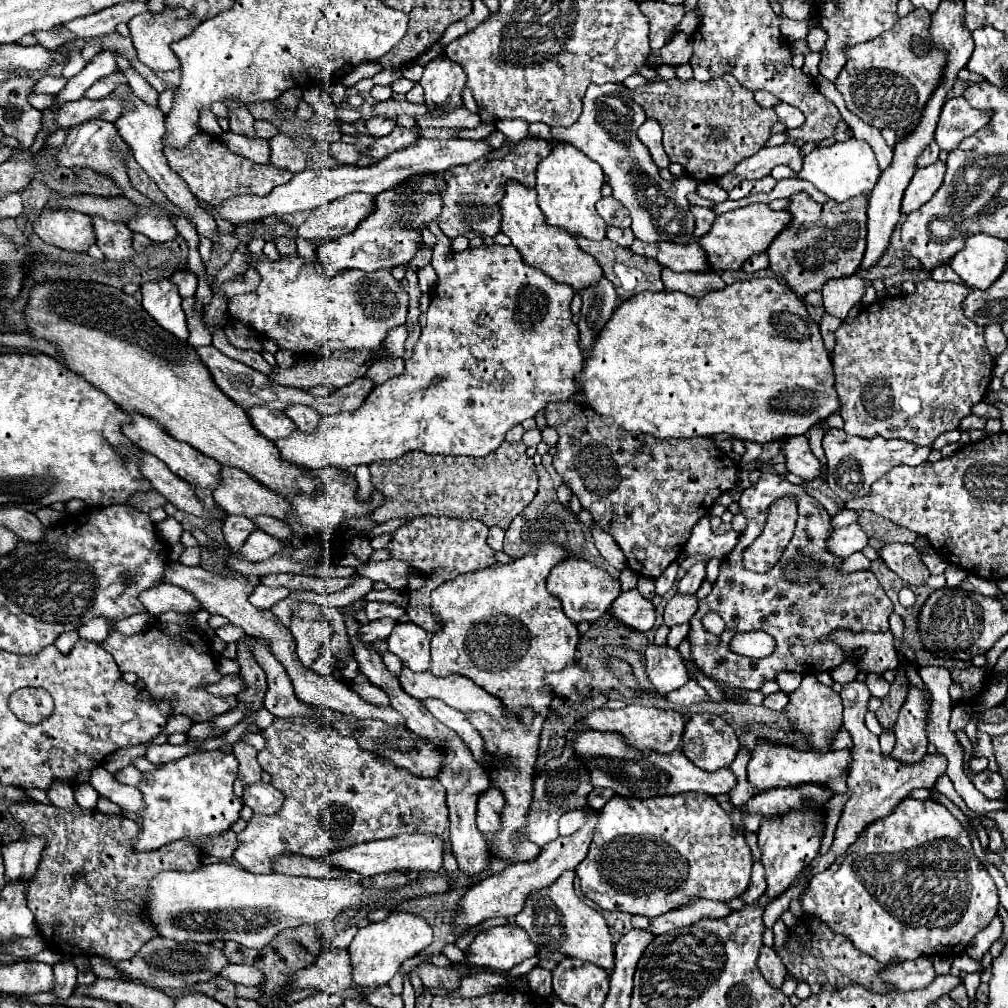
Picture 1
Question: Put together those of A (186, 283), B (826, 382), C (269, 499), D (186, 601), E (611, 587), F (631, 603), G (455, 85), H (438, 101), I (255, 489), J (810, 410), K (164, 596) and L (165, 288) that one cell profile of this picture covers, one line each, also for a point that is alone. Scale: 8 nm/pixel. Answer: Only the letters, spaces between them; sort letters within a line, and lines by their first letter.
A
B J
C I
D K
E
F
G H
L

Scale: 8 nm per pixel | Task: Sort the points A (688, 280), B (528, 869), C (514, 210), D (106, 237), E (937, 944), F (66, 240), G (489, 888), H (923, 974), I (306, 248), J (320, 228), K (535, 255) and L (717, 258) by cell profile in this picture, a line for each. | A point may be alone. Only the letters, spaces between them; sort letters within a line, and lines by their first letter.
A
B G
C K
D
E
F
H
I
J
L

